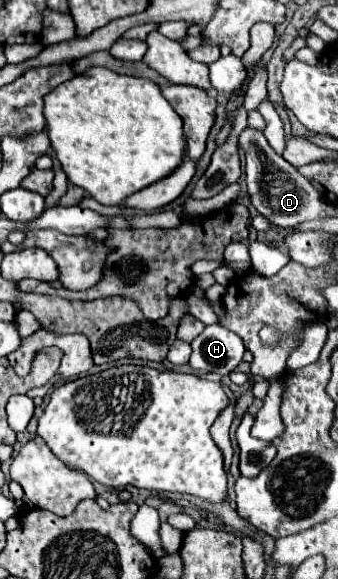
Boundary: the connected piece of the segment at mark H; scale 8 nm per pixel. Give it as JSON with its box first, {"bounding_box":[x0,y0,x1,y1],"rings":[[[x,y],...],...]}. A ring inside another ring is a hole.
{"bounding_box":[190,323,244,375],"rings":[[[214,323],[192,341],[190,367],[202,373],[230,375],[240,365],[244,351],[244,343],[236,333]]]}

